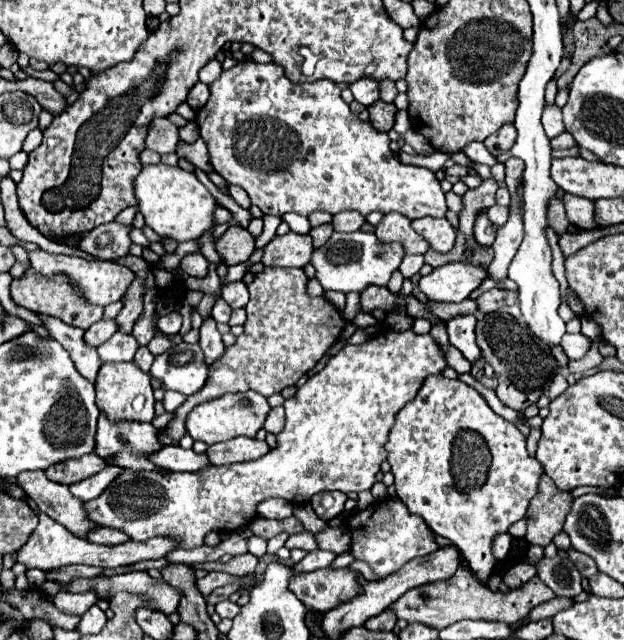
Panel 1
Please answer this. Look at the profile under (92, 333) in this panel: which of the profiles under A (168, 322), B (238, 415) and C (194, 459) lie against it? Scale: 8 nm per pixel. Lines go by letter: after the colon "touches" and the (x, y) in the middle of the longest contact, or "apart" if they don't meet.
A: apart
B: apart
C: apart

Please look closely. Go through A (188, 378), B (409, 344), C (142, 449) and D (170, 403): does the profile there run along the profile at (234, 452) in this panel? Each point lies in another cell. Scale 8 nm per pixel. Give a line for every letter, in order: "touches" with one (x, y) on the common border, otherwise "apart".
A: apart
B: touches (238, 461)
C: apart
D: apart

